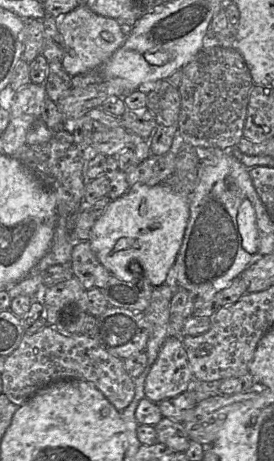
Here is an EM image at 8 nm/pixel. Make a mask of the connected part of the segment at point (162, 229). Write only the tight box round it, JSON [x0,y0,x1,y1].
[90,184,190,287]

